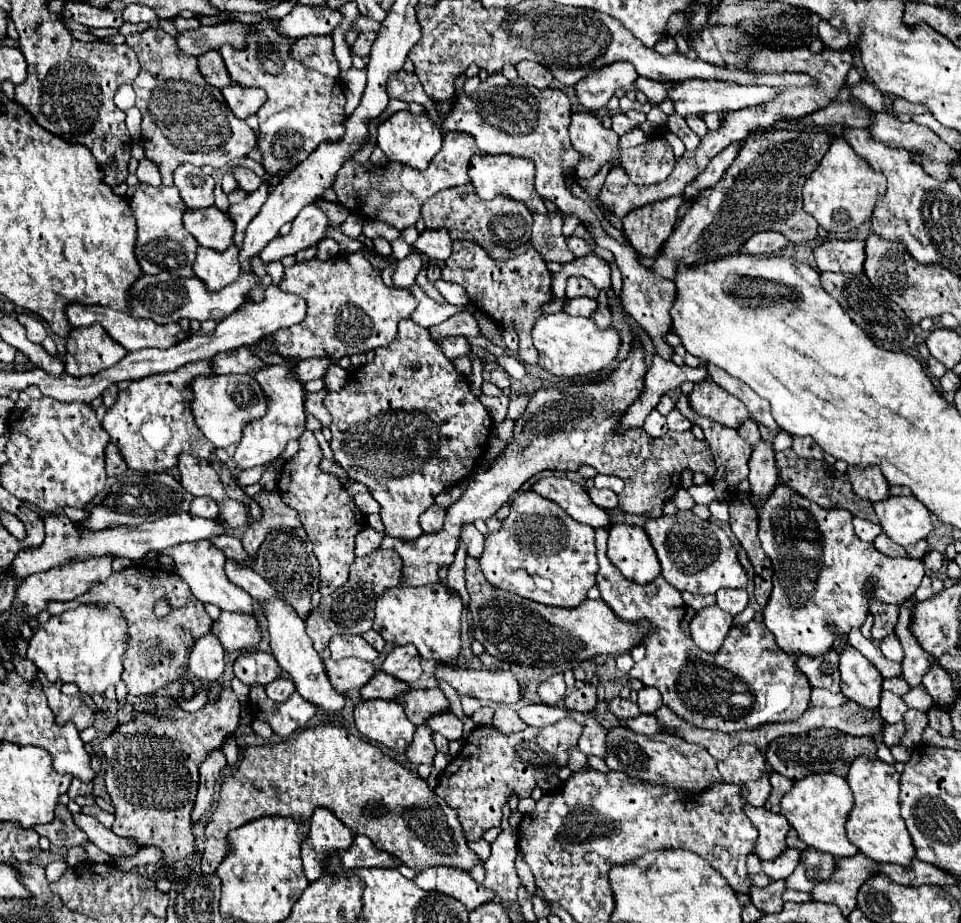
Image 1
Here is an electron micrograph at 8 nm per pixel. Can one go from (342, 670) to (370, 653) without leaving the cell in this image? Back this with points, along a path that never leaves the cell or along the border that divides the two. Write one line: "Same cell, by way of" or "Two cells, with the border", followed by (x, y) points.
Two cells, with the border (330, 658), (332, 660), (338, 661), (343, 660), (344, 658), (354, 657), (355, 659), (365, 660), (366, 662), (372, 662)

